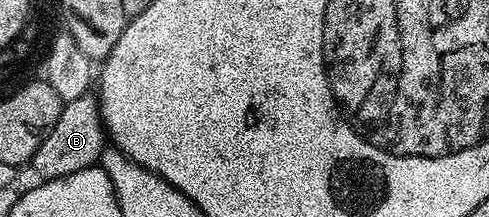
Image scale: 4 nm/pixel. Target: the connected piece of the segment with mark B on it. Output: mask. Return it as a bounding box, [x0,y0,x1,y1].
[29,95,105,181]

